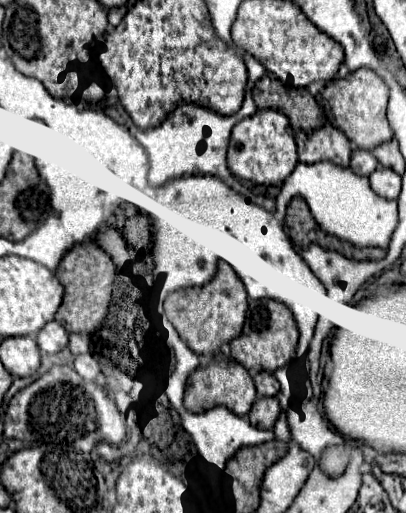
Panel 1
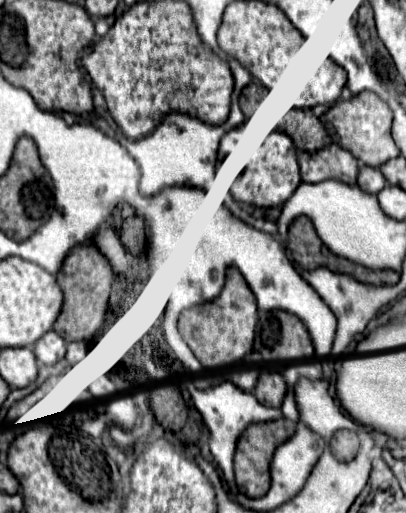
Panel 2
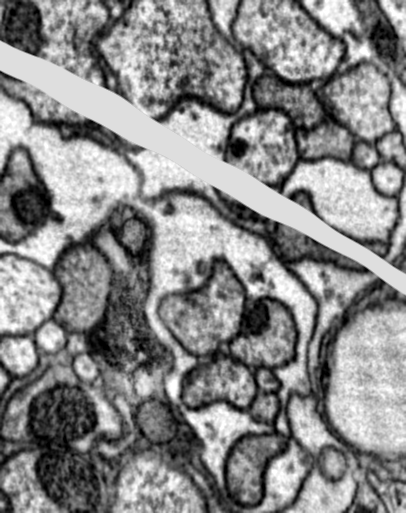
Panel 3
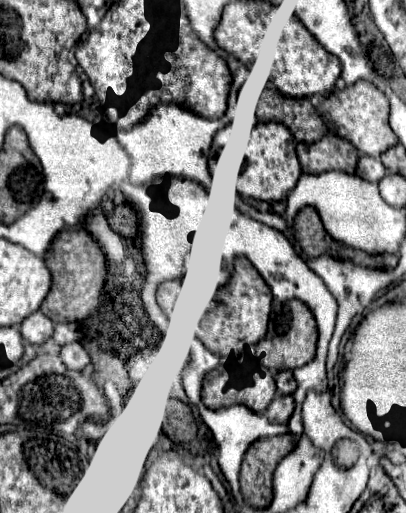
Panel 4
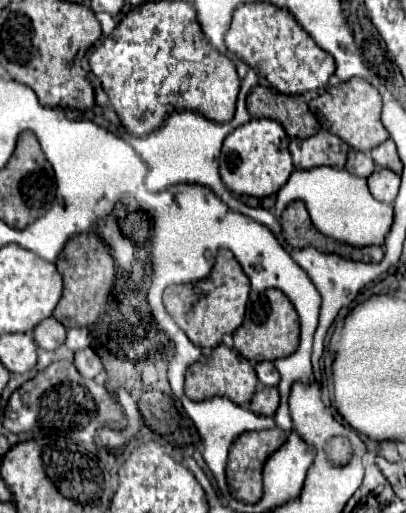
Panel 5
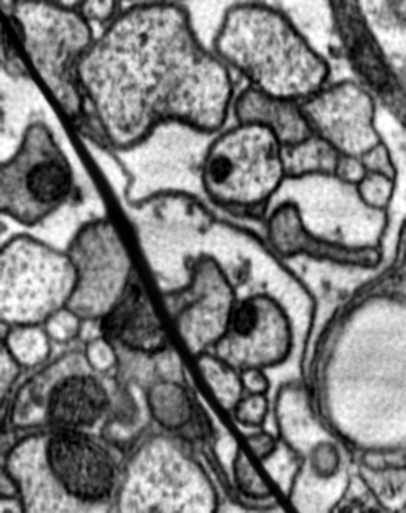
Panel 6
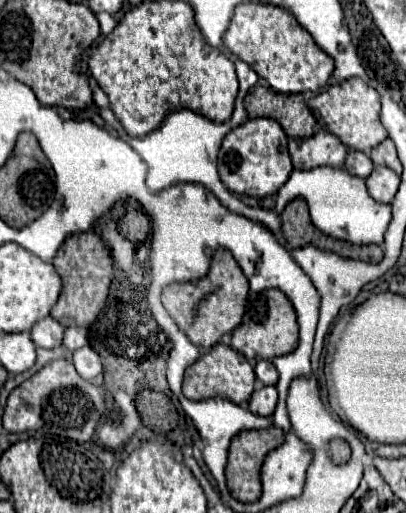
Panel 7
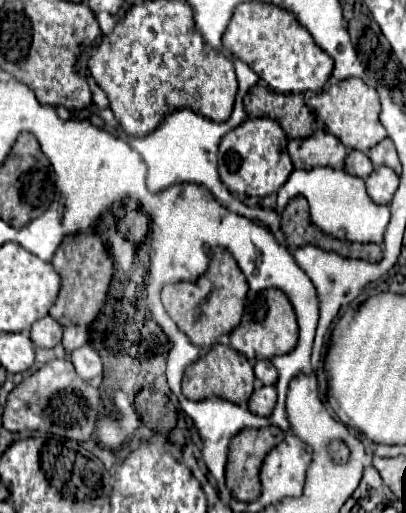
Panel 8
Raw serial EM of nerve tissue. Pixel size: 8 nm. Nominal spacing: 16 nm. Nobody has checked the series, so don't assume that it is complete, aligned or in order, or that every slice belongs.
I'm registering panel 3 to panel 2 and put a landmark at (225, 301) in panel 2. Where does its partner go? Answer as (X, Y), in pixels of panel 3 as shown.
(213, 291)

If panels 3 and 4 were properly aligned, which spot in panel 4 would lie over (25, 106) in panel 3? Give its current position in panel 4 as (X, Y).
(20, 86)

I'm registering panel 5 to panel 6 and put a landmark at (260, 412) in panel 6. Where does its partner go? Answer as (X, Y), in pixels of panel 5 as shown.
(272, 404)

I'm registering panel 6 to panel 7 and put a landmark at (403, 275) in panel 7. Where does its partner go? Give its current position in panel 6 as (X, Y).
(400, 277)

